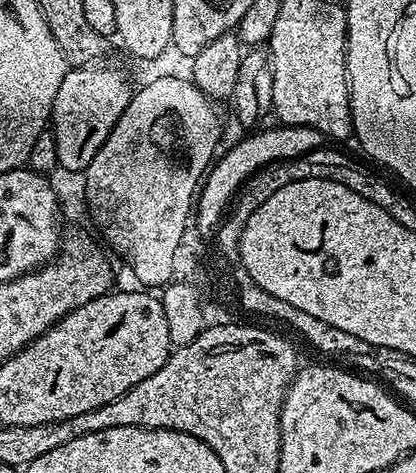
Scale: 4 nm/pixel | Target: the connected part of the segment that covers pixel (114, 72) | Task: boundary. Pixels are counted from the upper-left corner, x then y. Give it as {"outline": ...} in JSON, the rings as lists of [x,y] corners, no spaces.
{"outline":[[[92,64],[68,69],[61,88],[57,88],[57,100],[51,109],[50,133],[55,135],[57,163],[67,170],[86,171],[88,164],[97,156],[101,144],[113,132],[113,124],[121,120],[121,112],[129,104],[133,85],[119,66]]]}

